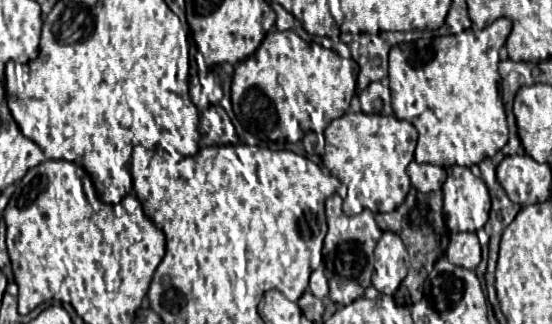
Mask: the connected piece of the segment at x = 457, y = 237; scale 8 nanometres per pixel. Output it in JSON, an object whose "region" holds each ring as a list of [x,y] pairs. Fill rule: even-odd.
{"region":[[[454,233],[446,249],[446,259],[452,265],[476,269],[480,263],[480,243],[476,233]]]}

